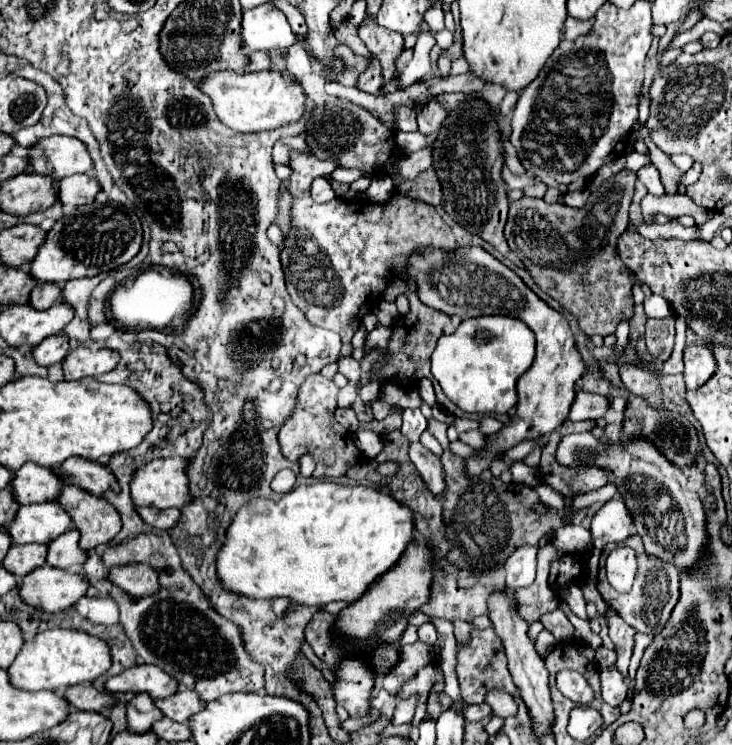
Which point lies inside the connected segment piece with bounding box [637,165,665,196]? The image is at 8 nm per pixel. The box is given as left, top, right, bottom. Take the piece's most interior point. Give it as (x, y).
(649, 178)

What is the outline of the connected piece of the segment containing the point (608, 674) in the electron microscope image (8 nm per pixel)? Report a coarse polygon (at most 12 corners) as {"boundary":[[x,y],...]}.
{"boundary":[[616,664],[600,670],[602,698],[620,706],[628,686]]}

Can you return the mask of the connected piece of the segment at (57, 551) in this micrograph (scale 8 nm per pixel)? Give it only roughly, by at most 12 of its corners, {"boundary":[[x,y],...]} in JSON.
{"boundary":[[74,528],[48,544],[46,564],[78,572],[86,552]]}

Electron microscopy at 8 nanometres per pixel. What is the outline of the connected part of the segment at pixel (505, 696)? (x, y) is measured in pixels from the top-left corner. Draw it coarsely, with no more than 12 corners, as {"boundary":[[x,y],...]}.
{"boundary":[[488,692],[486,704],[500,718],[514,716],[518,706],[508,692]]}

